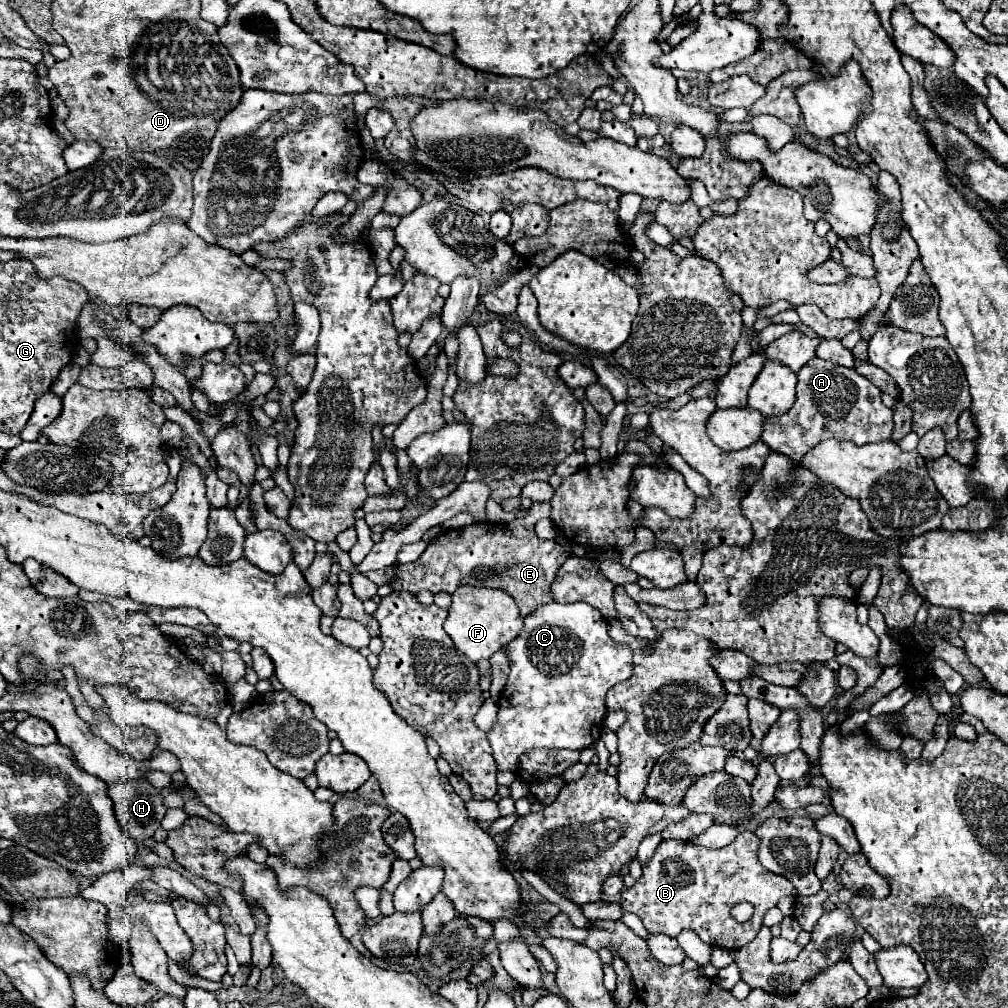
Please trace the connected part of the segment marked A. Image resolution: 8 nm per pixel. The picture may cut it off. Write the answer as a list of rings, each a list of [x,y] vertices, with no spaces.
[[[814,358],[798,372],[798,388],[794,406],[776,418],[766,418],[762,442],[774,452],[786,454],[794,462],[800,462],[806,452],[818,446],[822,440],[848,440],[858,446],[868,442],[890,440],[894,422],[890,408],[880,400],[880,390],[854,368],[844,368],[828,360]]]

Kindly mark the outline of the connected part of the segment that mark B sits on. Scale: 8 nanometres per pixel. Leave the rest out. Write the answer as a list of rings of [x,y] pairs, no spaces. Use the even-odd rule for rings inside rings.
[[[752,832],[738,834],[730,846],[720,850],[682,840],[662,840],[652,858],[642,864],[642,876],[632,888],[620,894],[620,904],[624,912],[636,914],[650,934],[676,938],[688,928],[710,946],[738,950],[758,934],[766,910],[774,908],[782,896],[798,896],[786,878],[766,870],[758,862],[756,850],[758,838]],[[740,900],[754,904],[754,916],[744,924],[730,916],[732,906]]]

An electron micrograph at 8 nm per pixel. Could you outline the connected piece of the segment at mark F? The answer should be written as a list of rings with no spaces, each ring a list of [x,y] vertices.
[[[460,586],[452,594],[452,606],[444,622],[444,630],[452,638],[454,646],[474,662],[488,660],[506,642],[514,640],[520,628],[522,628],[522,618],[510,594],[506,594],[504,590],[474,588],[474,586]]]

